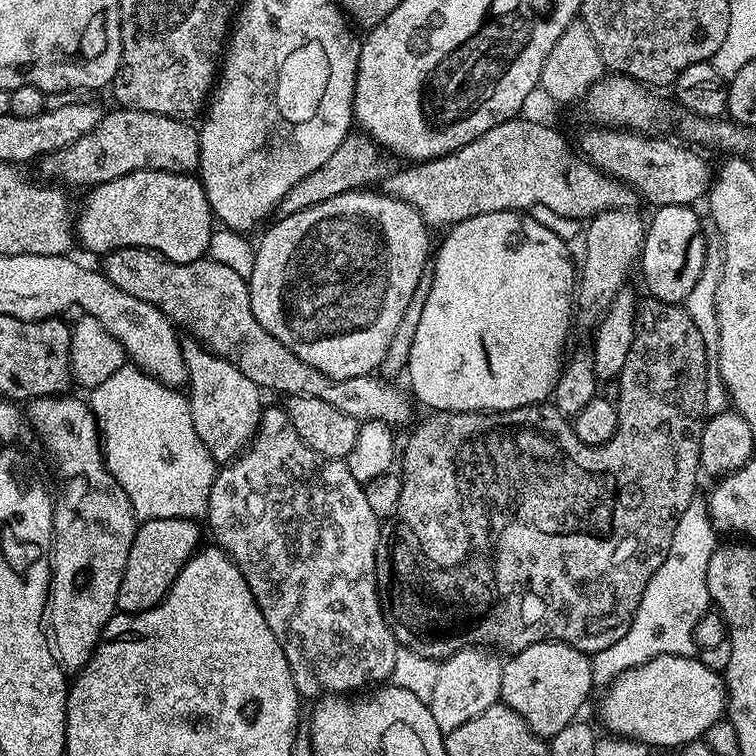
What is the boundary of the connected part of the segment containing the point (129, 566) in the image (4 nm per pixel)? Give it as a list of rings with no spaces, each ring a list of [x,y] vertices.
[[[158,518],[143,521],[137,527],[136,537],[130,546],[130,558],[126,558],[122,586],[118,586],[116,606],[121,613],[145,612],[164,599],[184,563],[201,547],[198,525],[196,520],[186,518]]]

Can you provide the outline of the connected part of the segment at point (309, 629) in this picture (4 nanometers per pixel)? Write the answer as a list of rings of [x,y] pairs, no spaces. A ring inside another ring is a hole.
[[[265,407],[261,411],[260,425],[256,435],[252,437],[252,443],[235,460],[225,463],[217,471],[214,486],[210,486],[206,521],[208,520],[209,526],[212,527],[212,536],[216,539],[213,540],[215,547],[222,549],[238,566],[242,578],[246,578],[246,586],[250,586],[250,594],[254,594],[258,610],[262,610],[262,618],[266,618],[266,626],[274,630],[274,638],[278,638],[282,654],[286,654],[286,662],[290,666],[290,674],[294,678],[296,688],[304,698],[319,698],[325,694],[352,694],[357,690],[364,690],[360,688],[366,687],[367,684],[376,686],[387,681],[394,670],[398,645],[384,617],[376,585],[376,555],[382,520],[374,514],[374,510],[370,510],[370,502],[366,502],[364,489],[365,485],[357,482],[354,474],[350,474],[344,460],[326,458],[321,452],[315,452],[313,448],[306,446],[306,442],[302,442],[298,430],[294,430],[294,422],[283,407]]]

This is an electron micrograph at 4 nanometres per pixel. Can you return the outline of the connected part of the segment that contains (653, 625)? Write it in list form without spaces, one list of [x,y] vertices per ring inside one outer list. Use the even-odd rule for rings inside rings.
[[[697,498],[690,502],[690,506],[686,506],[686,510],[682,514],[682,518],[678,518],[678,526],[674,530],[674,542],[670,542],[670,550],[666,554],[666,558],[662,562],[662,566],[658,566],[658,570],[654,570],[654,574],[650,578],[650,582],[646,586],[646,590],[642,594],[642,602],[638,606],[636,611],[636,617],[632,619],[632,625],[630,630],[626,634],[622,634],[622,638],[618,638],[618,642],[614,642],[614,646],[606,646],[606,650],[602,650],[598,655],[608,660],[620,660],[621,662],[630,662],[631,664],[645,664],[653,660],[655,656],[696,656],[698,652],[698,643],[692,635],[696,632],[696,627],[700,624],[700,619],[704,616],[704,611],[710,608],[710,601],[708,599],[708,587],[706,586],[706,570],[710,566],[710,558],[712,557],[712,551],[718,546],[717,529],[712,526],[712,519],[708,516],[708,506],[703,499]]]

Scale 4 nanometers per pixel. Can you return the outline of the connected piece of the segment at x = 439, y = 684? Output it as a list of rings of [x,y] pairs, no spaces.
[[[480,646],[463,648],[443,661],[438,668],[433,696],[427,702],[440,731],[445,734],[453,732],[455,728],[462,726],[462,722],[470,722],[470,718],[482,714],[482,710],[497,703],[500,700],[503,669],[501,657],[495,651],[485,650]]]

